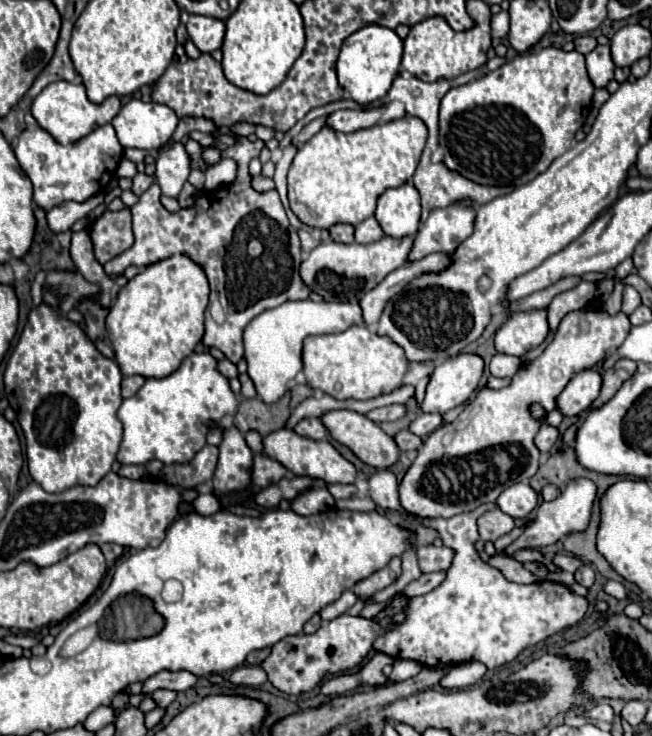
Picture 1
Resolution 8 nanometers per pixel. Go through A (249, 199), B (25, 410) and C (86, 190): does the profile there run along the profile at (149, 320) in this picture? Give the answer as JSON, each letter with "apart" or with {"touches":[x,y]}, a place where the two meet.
{"A":{"touches":[187,255]},"B":{"touches":[118,366]},"C":"apart"}

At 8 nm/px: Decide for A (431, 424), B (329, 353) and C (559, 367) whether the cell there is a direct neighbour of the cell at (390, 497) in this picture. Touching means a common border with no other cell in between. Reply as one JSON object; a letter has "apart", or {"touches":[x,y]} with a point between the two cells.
{"A":"apart","B":"apart","C":{"touches":[398,497]}}

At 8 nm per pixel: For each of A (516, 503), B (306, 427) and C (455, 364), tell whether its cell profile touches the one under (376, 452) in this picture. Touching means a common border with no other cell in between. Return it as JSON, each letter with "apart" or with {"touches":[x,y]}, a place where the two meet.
{"A":"apart","B":{"touches":[325,425]},"C":"apart"}

